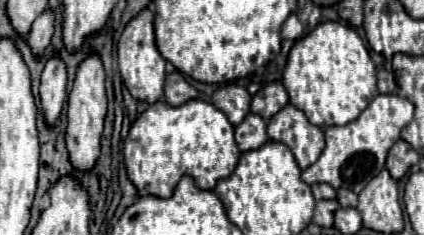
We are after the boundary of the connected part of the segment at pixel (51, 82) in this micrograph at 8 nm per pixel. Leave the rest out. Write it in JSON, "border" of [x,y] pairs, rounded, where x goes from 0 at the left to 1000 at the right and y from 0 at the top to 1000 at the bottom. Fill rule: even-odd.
{"border":[[[125,234],[106,268],[106,294],[97,311],[97,370],[92,370],[97,447],[116,532],[125,532],[144,489],[149,430],[158,413],[153,362],[158,362],[158,285],[139,234]]]}

